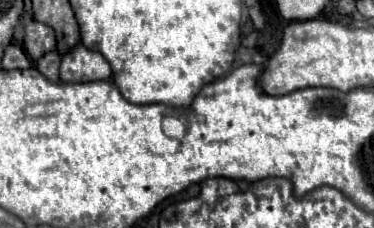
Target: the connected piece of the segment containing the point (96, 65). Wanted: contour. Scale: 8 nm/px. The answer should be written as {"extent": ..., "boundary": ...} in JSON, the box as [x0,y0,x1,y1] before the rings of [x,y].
{"extent":[60,45,112,83],"boundary":[[[78,45],[62,57],[60,81],[62,83],[88,83],[88,81],[106,81],[112,77],[108,61],[94,51],[88,51],[84,45]]]}

